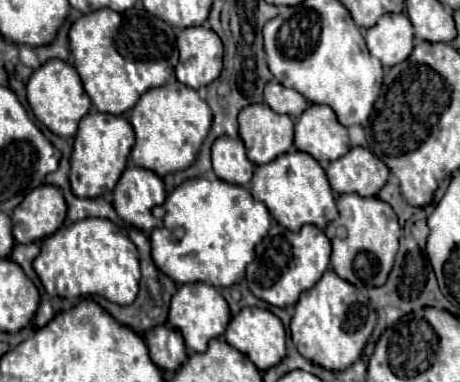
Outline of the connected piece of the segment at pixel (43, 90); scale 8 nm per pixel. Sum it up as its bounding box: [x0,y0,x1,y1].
[28,60,92,138]

